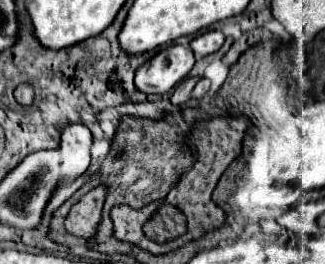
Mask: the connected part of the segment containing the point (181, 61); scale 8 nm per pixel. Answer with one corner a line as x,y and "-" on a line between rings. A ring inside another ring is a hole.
168,45
136,69
136,87
144,93
168,93
192,69
194,53
186,45

